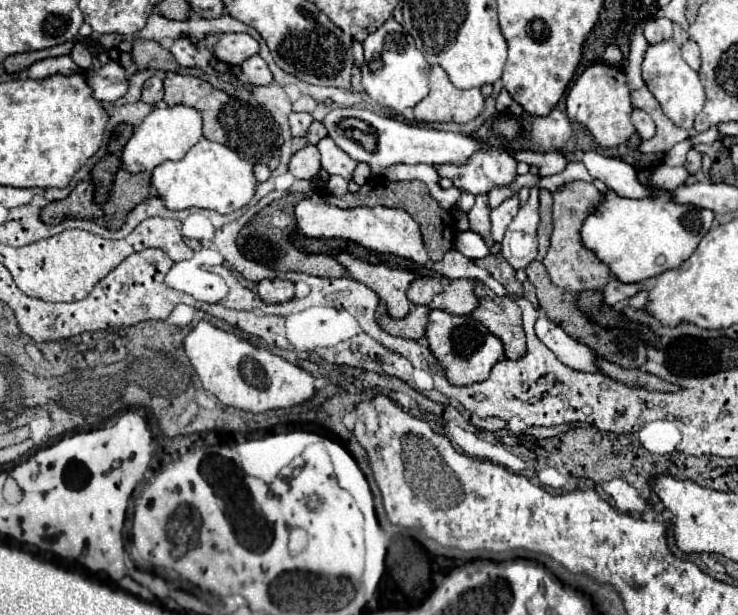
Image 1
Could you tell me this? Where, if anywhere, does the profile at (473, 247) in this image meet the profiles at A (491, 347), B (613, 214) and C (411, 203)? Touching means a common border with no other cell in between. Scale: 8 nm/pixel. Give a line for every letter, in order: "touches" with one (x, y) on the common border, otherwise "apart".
A: apart
B: apart
C: touches (454, 240)

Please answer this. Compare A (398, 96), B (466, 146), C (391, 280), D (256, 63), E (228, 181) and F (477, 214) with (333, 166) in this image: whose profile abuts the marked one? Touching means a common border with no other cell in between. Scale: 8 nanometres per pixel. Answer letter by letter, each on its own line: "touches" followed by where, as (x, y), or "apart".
A: apart
B: touches (342, 149)
C: apart
D: apart
E: apart
F: apart

